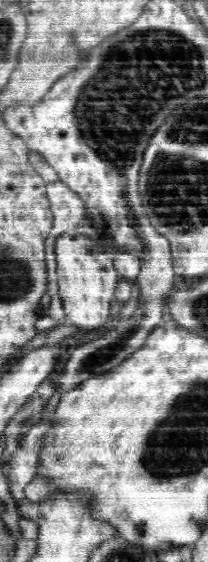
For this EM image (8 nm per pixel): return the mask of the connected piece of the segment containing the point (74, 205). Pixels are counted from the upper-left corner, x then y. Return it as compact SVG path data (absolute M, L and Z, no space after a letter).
M63 182L47 183L47 197L53 211L52 228L46 238L45 255L47 276L56 275L57 262L54 253L56 237L65 230L77 228L80 224L90 224L86 205L79 200L78 194Z

